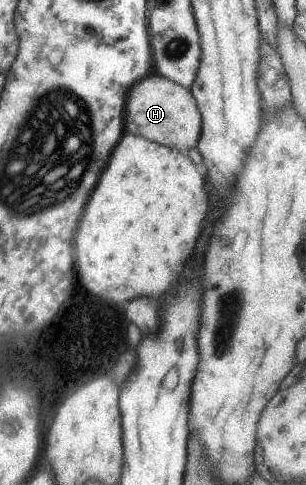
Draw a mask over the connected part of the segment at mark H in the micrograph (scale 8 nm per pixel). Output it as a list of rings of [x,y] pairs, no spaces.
[[[146,76],[130,86],[126,96],[125,133],[145,138],[178,152],[186,152],[196,144],[202,130],[202,119],[196,100],[188,88],[182,88],[163,76]]]

